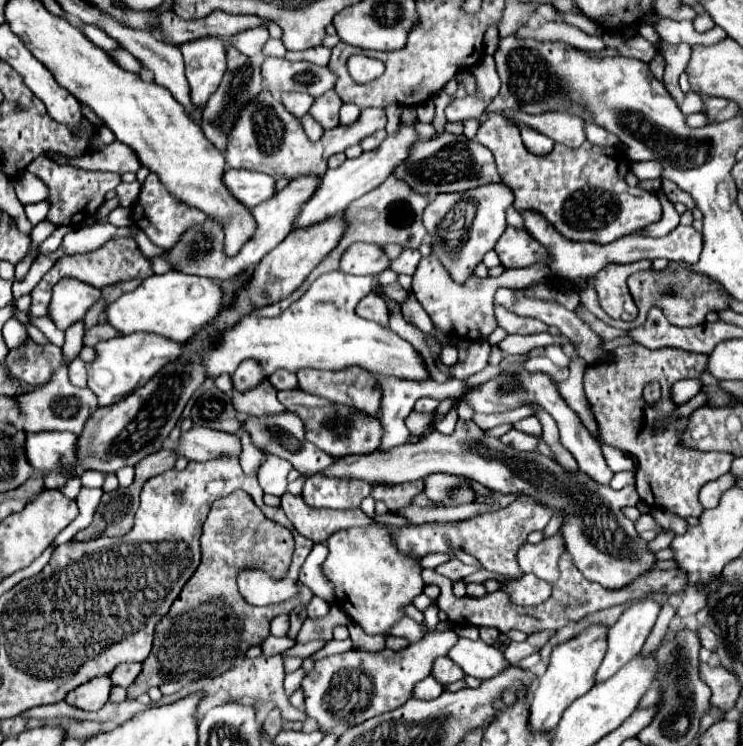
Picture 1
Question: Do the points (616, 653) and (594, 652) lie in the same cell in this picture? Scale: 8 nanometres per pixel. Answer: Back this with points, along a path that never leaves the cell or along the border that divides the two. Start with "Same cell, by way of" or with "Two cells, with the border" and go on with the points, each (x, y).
Two cells, with the border (595, 684), (594, 677), (596, 671), (605, 657), (609, 628)

